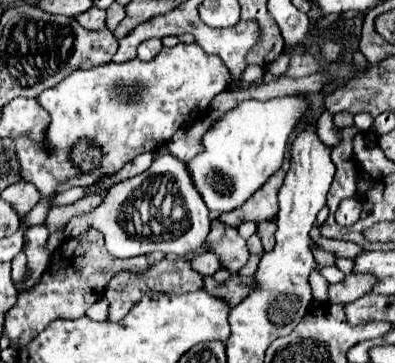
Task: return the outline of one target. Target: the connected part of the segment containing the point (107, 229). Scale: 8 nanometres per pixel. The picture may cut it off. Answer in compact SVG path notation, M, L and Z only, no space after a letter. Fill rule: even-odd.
M164 154L156 158L146 172L112 186L102 204L98 204L94 210L74 216L66 224L64 234L72 238L88 228L104 234L106 248L114 258L132 258L138 254L146 254L148 242L164 242L166 252L182 256L188 252L196 252L204 244L210 230L210 218L202 196L196 192L194 182L188 176L186 164L170 154ZM168 196L172 198L172 208L166 214L162 210L162 204Z

